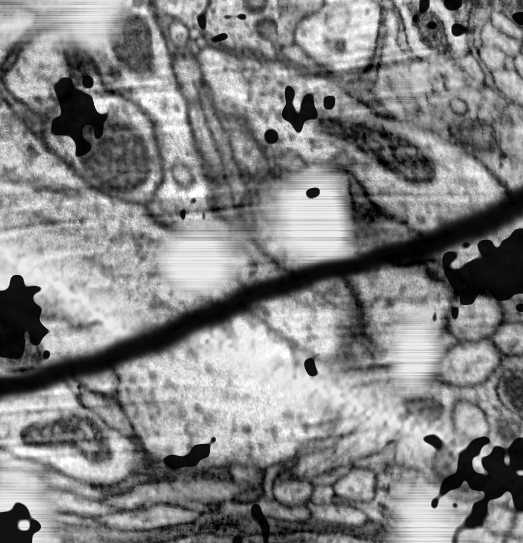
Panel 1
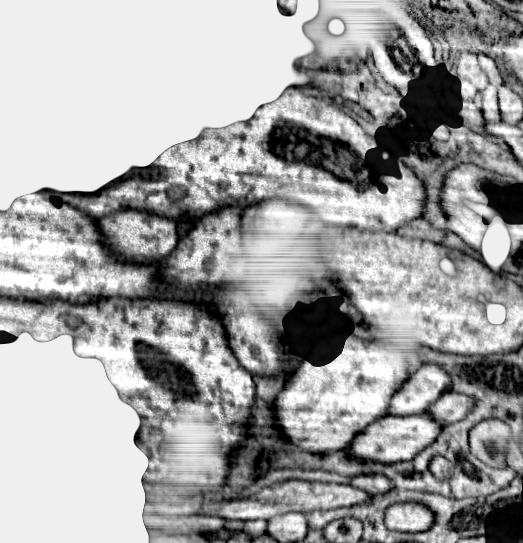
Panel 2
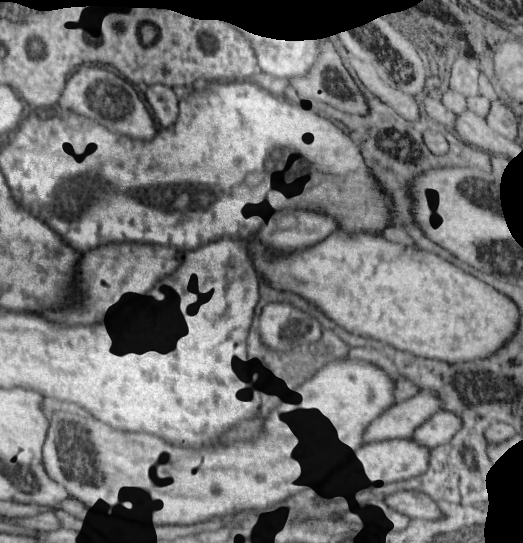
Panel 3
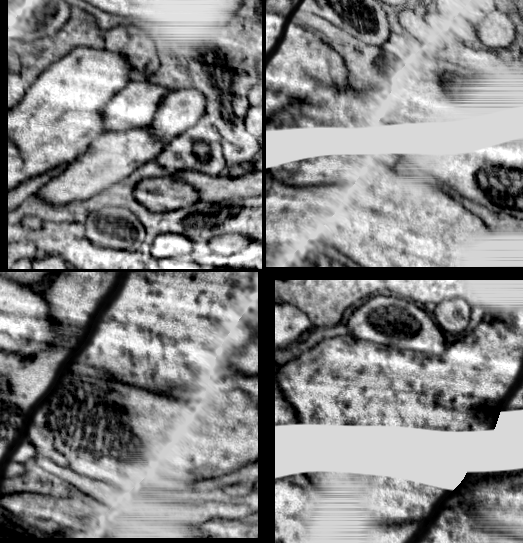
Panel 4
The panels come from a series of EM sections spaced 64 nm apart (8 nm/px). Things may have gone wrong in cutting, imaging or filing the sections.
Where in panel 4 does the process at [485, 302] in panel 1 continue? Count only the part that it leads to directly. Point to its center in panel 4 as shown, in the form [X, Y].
[134, 107]

